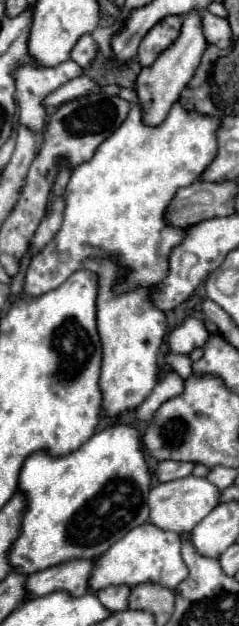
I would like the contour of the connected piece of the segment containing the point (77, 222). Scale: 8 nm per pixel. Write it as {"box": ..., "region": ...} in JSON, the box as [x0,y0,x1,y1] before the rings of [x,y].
{"box":[24,103,220,299],"region":[[[176,103],[160,127],[148,127],[140,119],[140,107],[132,105],[126,121],[116,129],[116,133],[112,133],[96,149],[90,161],[74,169],[64,191],[62,227],[52,237],[52,241],[32,257],[30,267],[26,271],[24,295],[28,299],[34,299],[46,293],[48,289],[56,289],[74,271],[82,269],[82,263],[86,259],[92,259],[92,257],[110,259],[120,269],[124,269],[124,277],[120,275],[112,285],[112,291],[116,295],[124,291],[134,291],[138,287],[150,287],[162,281],[168,273],[168,255],[172,247],[176,247],[186,235],[186,231],[172,229],[164,223],[164,209],[174,197],[174,193],[180,187],[194,183],[200,177],[200,173],[208,167],[208,163],[214,159],[218,125],[220,121],[198,113],[188,113],[186,109],[182,109],[180,103]]]}

